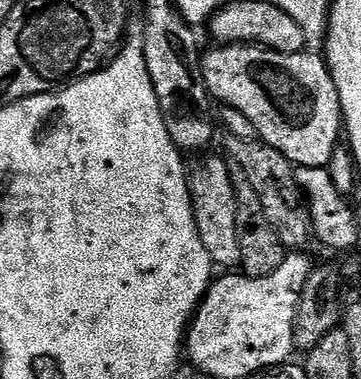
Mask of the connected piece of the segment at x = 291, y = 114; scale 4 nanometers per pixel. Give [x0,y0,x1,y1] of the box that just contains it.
[201,44,343,168]

